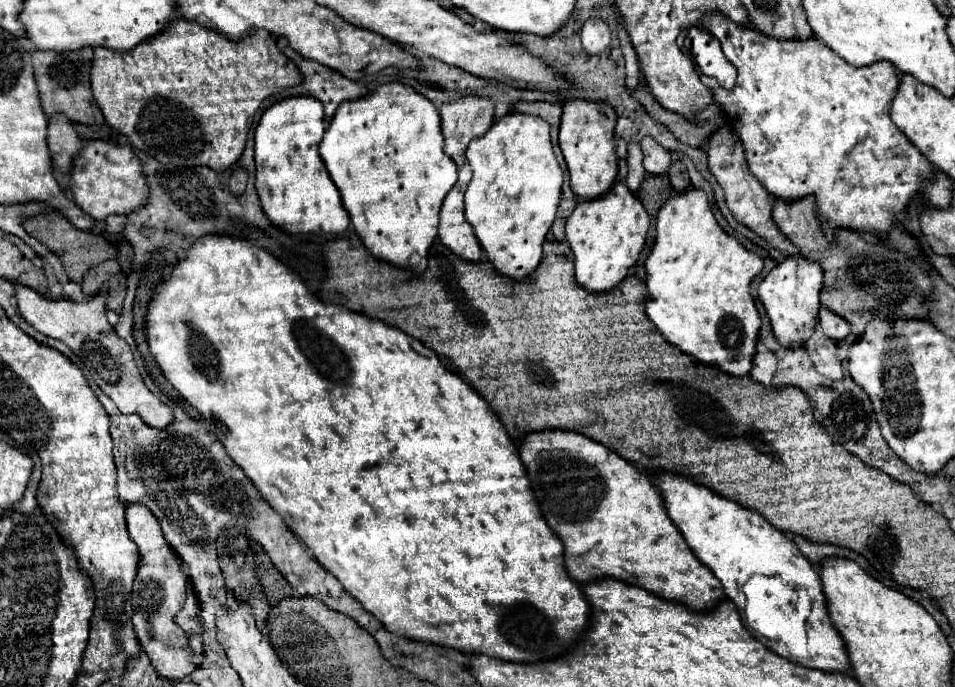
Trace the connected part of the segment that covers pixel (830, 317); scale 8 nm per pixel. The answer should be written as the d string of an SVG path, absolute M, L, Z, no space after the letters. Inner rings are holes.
M822 307L822 311L820 311L820 327L822 327L824 335L828 339L832 339L834 343L844 341L850 335L850 325L846 323L846 319L834 315L826 307Z

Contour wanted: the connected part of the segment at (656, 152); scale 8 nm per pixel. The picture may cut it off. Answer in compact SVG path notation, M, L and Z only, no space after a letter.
M644 137L640 141L640 147L644 153L644 169L648 171L648 175L664 175L672 161L670 153L650 137Z

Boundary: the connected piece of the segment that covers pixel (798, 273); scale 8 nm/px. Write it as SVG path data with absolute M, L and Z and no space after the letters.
M800 257L784 259L760 283L758 297L766 307L766 313L772 323L772 331L776 335L776 341L782 347L802 347L806 343L806 339L812 337L814 327L818 323L822 287L824 287L824 281L822 281L820 265L800 259Z

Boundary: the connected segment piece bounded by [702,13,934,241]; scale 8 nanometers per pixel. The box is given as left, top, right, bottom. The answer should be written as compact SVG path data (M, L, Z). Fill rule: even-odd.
M722 13L704 15L702 27L722 43L724 55L738 69L736 83L730 91L722 87L712 89L714 101L732 117L746 151L750 173L770 195L780 201L798 201L814 195L820 227L830 241L838 229L886 237L894 225L904 221L910 201L922 197L922 183L932 179L934 167L890 119L890 103L900 83L890 63L852 67L818 39L770 39L750 27L728 21Z

